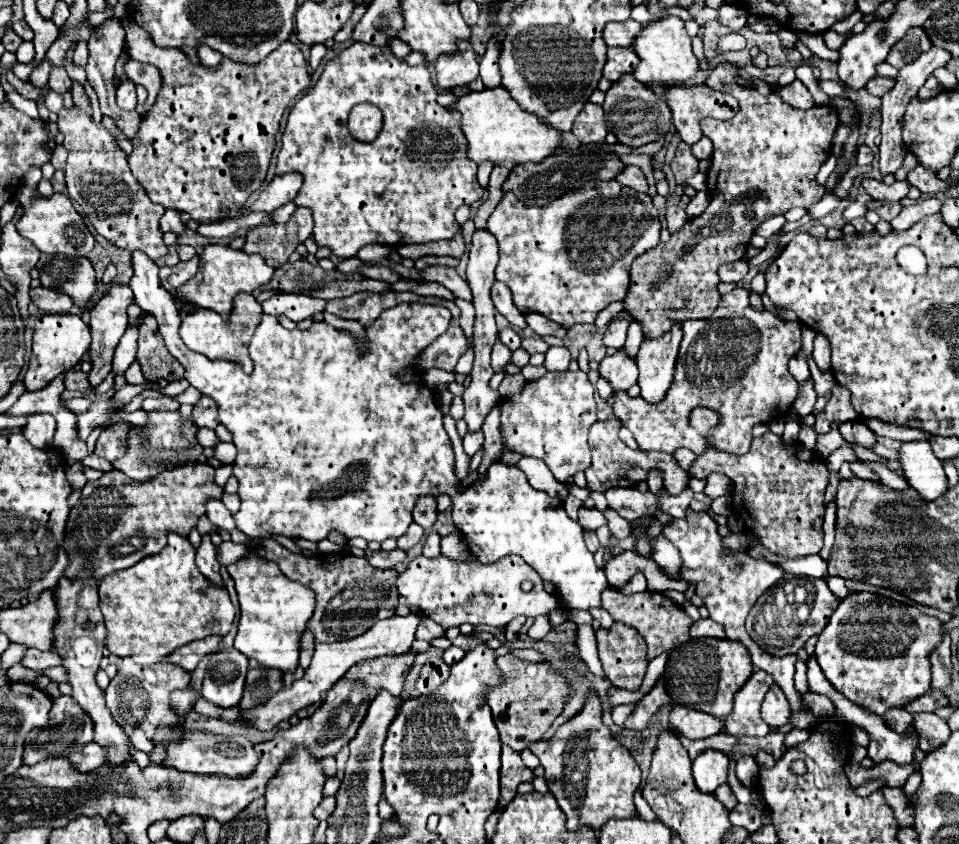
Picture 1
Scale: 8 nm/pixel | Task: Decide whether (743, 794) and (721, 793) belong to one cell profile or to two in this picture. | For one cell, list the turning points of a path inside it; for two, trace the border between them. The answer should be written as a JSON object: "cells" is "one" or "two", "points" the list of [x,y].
{"cells":"two","points":[[727,784],[732,789],[732,792],[736,795],[736,798],[738,799],[739,803]]}

